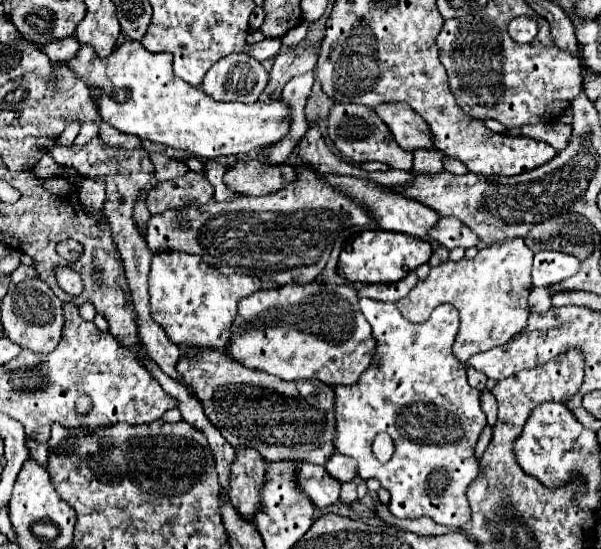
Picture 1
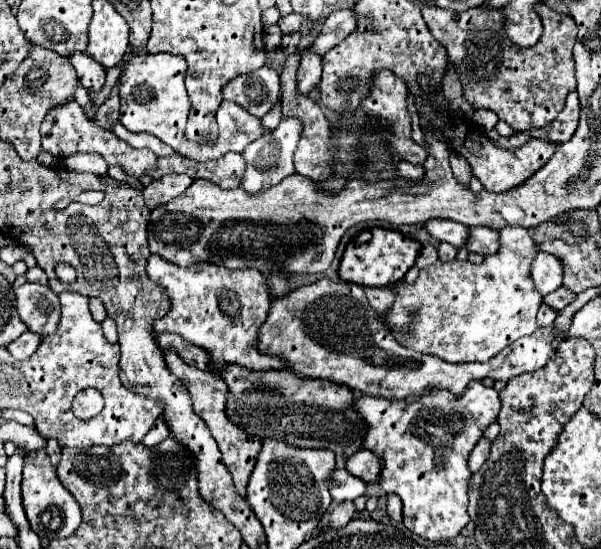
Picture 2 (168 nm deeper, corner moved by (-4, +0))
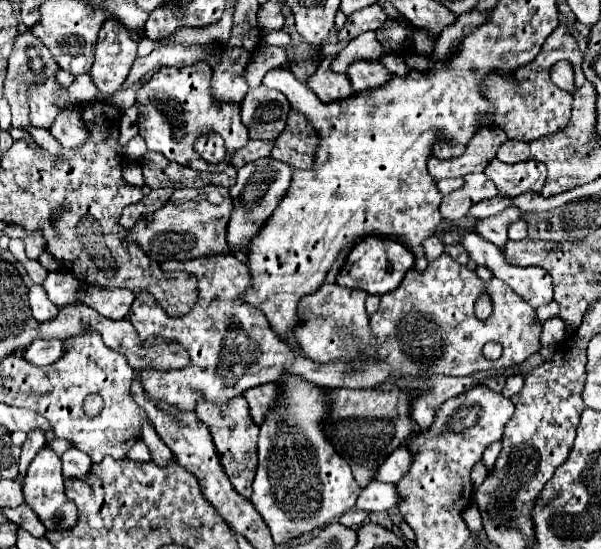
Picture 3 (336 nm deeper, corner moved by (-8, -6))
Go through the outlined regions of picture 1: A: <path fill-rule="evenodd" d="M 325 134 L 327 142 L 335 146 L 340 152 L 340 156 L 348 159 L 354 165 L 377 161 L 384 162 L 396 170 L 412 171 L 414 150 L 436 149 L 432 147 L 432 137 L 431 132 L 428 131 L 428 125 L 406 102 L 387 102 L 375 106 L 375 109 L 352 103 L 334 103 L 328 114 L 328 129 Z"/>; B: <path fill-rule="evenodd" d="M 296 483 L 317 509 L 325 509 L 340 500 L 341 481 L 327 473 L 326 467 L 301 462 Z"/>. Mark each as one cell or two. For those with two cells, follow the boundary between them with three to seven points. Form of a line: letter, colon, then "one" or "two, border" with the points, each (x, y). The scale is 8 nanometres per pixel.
A: two, border (374, 109), (375, 114), (388, 127), (393, 139), (404, 149), (413, 152)
B: one

